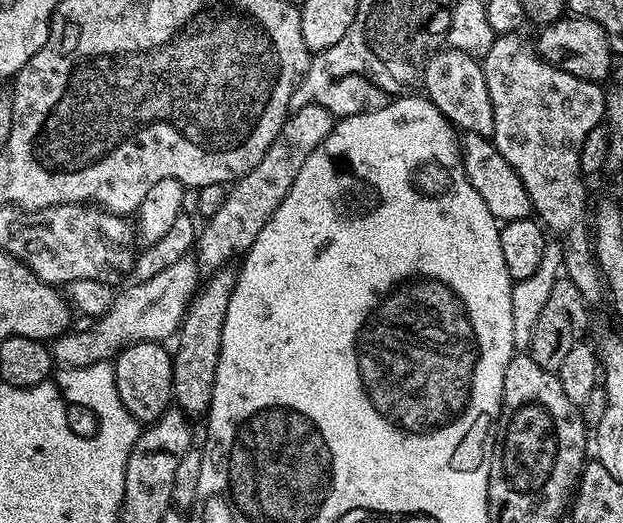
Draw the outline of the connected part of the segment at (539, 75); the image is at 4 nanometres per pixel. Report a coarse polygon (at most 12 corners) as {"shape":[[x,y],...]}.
{"shape":[[520,33],[482,64],[490,140],[596,307],[580,156],[605,90]]}

